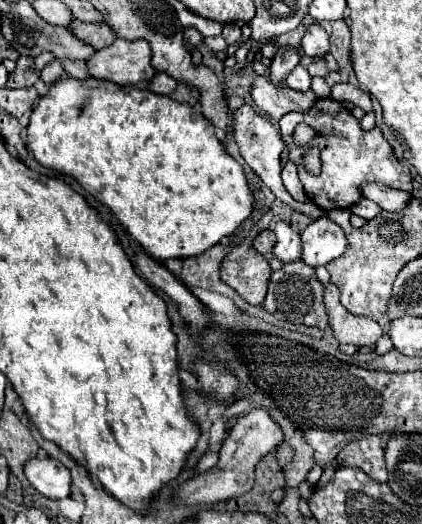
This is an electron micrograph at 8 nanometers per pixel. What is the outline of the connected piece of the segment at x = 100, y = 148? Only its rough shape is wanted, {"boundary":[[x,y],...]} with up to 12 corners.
{"boundary":[[61,77],[27,149],[159,261],[253,211],[189,103]]}

